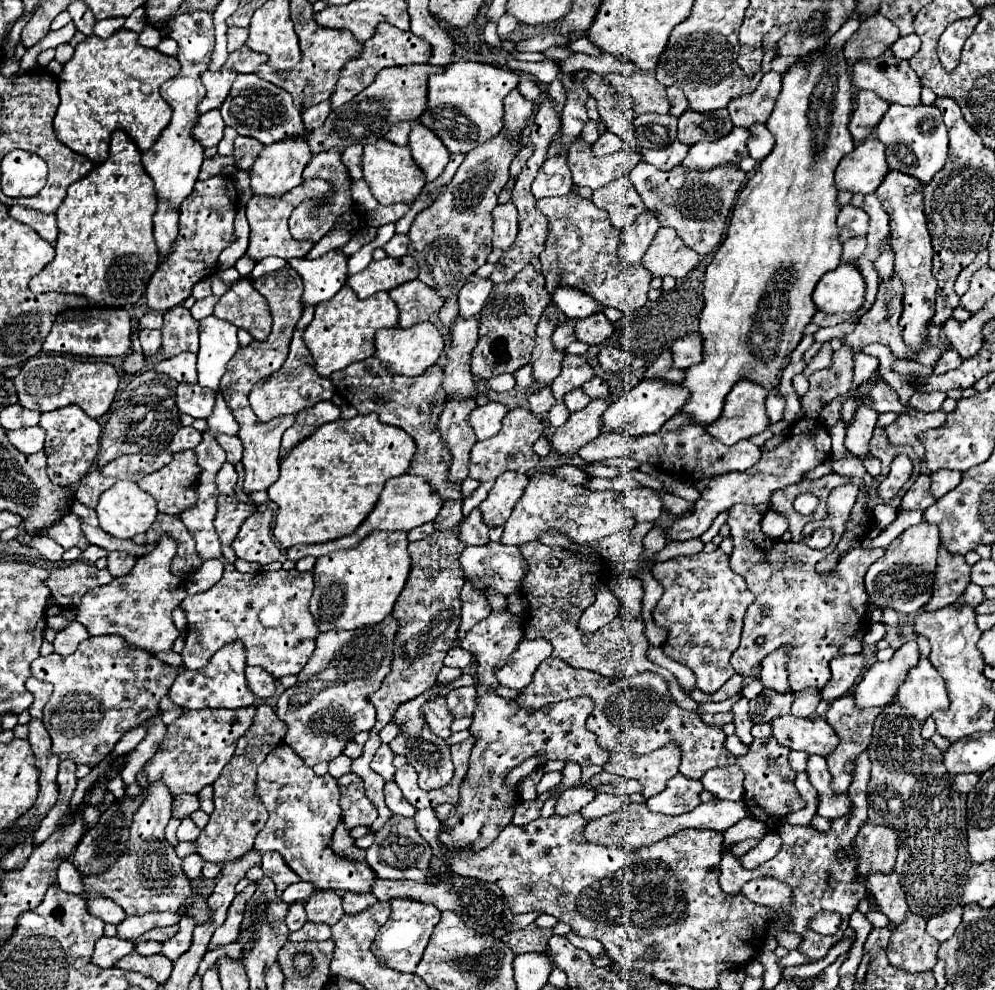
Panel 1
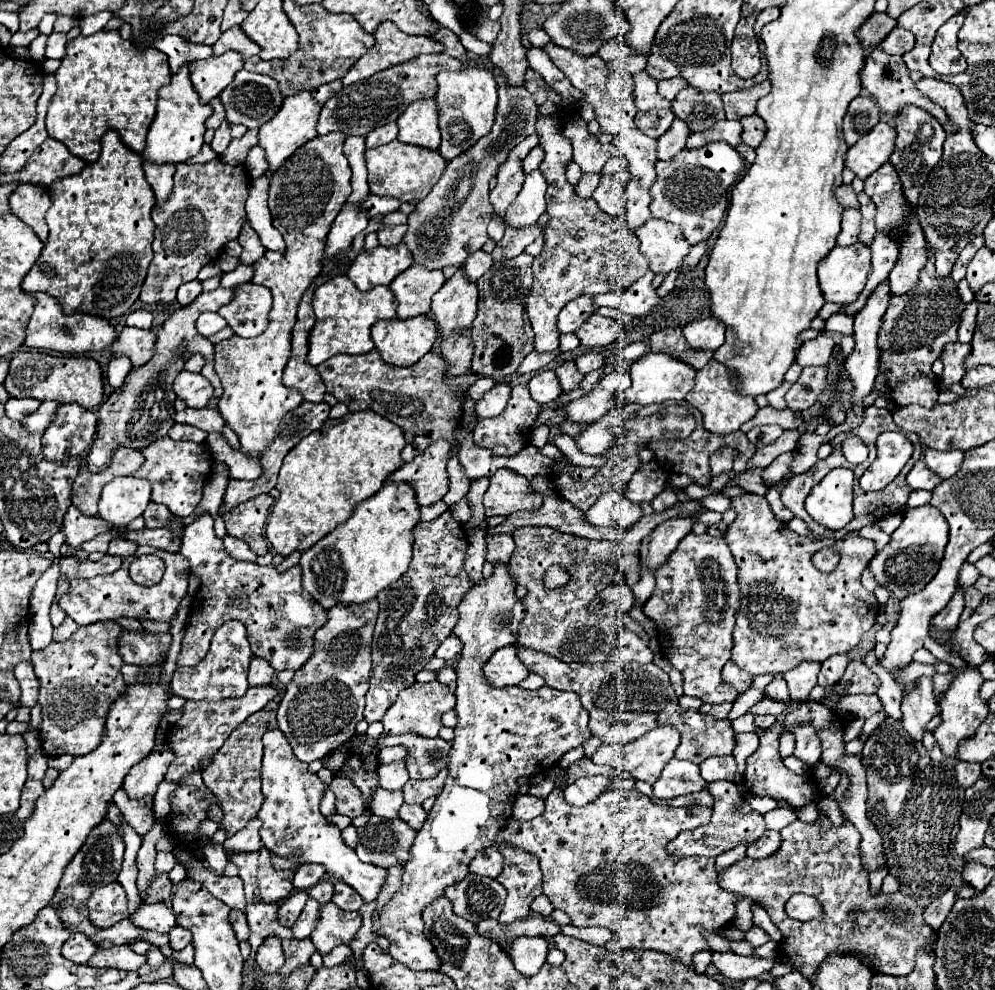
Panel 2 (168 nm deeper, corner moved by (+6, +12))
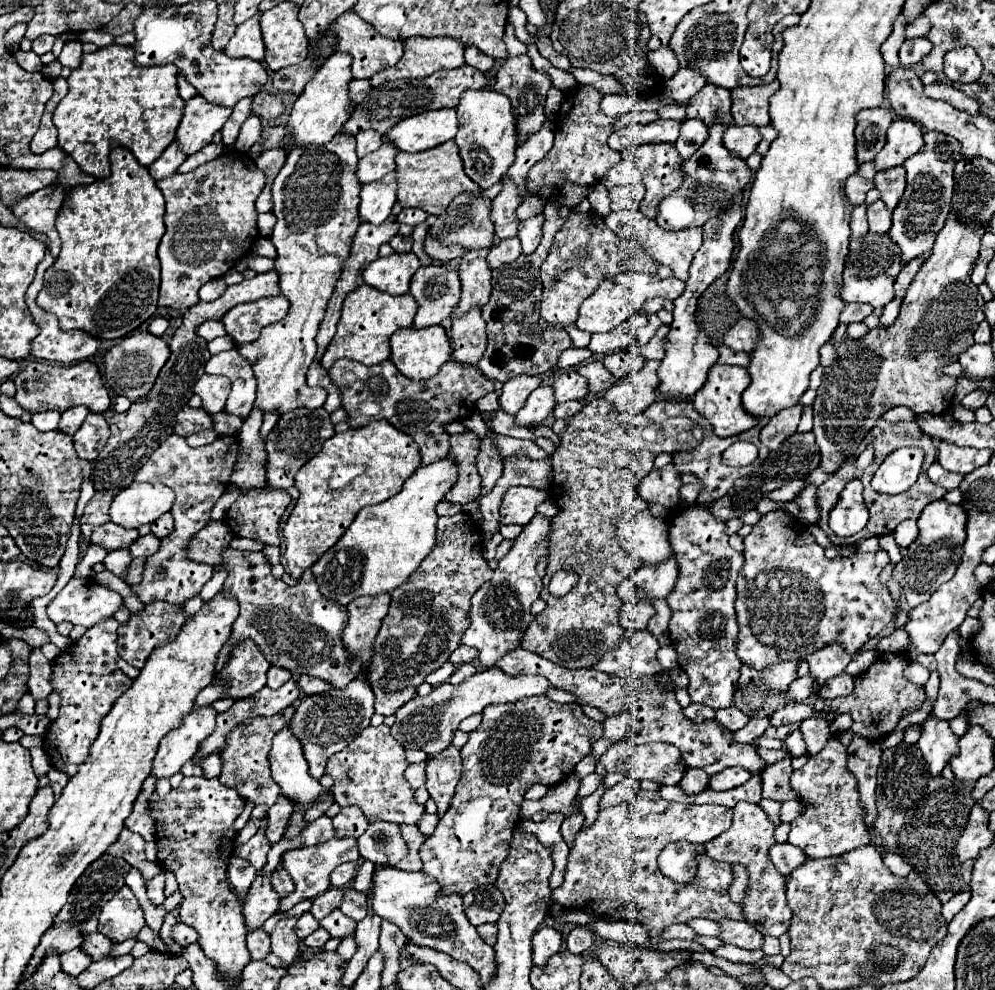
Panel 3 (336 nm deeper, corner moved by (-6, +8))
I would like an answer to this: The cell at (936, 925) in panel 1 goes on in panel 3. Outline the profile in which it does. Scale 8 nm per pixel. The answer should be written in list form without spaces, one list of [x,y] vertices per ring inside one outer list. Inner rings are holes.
[[[959,892],[959,894],[955,894],[947,904],[943,904],[943,912],[941,912],[941,914],[947,918],[947,922],[969,902],[969,896],[971,896],[969,892]]]

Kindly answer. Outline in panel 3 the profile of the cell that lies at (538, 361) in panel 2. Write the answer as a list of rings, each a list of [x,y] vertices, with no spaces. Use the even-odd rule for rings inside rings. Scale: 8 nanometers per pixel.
[[[567,348],[565,352],[561,352],[559,360],[557,360],[557,366],[553,370],[567,370],[567,368],[573,368],[573,366],[579,366],[581,362],[585,362],[587,358],[591,358],[591,350],[589,348],[583,348],[583,350],[577,350],[577,348]]]

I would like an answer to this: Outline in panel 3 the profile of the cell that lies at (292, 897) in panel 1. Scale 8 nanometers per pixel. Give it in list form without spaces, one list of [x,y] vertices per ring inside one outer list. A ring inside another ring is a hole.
[[[345,862],[341,866],[337,866],[333,872],[331,872],[331,886],[335,888],[341,888],[343,884],[351,882],[353,876],[355,876],[355,870],[357,870],[357,862]]]

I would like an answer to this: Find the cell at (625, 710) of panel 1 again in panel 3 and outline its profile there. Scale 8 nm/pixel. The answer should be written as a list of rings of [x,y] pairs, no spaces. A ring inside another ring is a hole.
[[[517,648],[505,658],[497,662],[501,670],[507,674],[541,674],[545,676],[555,688],[563,688],[569,694],[577,698],[579,704],[593,706],[601,710],[607,718],[621,712],[631,712],[633,720],[629,724],[629,738],[635,744],[649,744],[649,742],[669,742],[675,744],[681,750],[681,756],[685,765],[690,768],[701,768],[709,776],[721,772],[729,766],[741,766],[749,770],[751,774],[761,774],[765,768],[765,762],[759,758],[753,744],[739,744],[733,742],[733,732],[723,730],[717,720],[705,720],[705,722],[693,722],[683,714],[683,708],[679,706],[675,698],[675,686],[665,684],[659,680],[659,676],[643,676],[643,678],[617,678],[607,672],[599,672],[595,668],[583,668],[583,670],[569,670],[563,666],[557,666],[549,662],[547,658],[541,658],[539,654],[533,654],[525,648]]]

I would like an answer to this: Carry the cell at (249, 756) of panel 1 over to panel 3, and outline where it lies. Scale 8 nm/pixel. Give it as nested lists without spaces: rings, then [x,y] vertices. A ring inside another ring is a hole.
[[[287,708],[275,716],[269,718],[255,718],[251,722],[243,722],[239,724],[229,736],[227,736],[227,746],[221,752],[221,760],[223,760],[223,770],[219,776],[219,782],[225,786],[231,786],[237,790],[237,794],[247,800],[253,802],[253,812],[249,822],[245,824],[245,828],[237,834],[237,844],[245,844],[257,830],[257,822],[261,822],[261,818],[267,814],[267,810],[273,806],[273,802],[277,802],[279,798],[279,786],[273,782],[271,778],[271,768],[269,768],[269,750],[271,750],[271,740],[273,734],[277,734],[279,730],[283,730],[289,724],[289,716],[293,714],[293,708]]]

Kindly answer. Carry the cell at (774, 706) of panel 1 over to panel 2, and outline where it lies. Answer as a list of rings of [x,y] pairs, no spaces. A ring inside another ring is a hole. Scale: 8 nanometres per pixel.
[[[763,698],[759,704],[755,704],[749,710],[749,714],[753,714],[753,716],[757,716],[757,714],[773,714],[773,716],[779,716],[783,710],[785,710],[785,704],[783,702],[775,702],[775,700]]]

